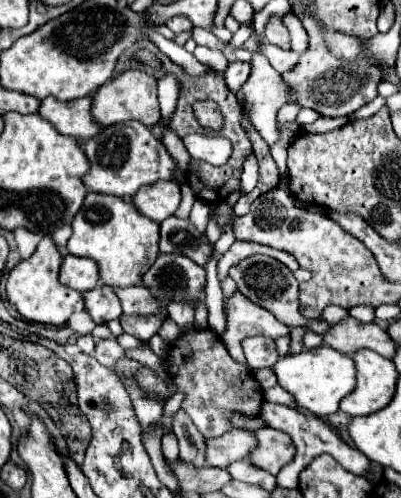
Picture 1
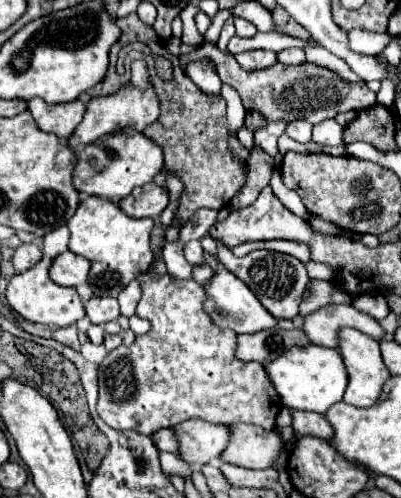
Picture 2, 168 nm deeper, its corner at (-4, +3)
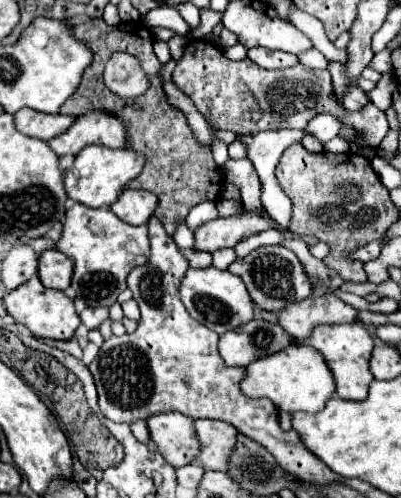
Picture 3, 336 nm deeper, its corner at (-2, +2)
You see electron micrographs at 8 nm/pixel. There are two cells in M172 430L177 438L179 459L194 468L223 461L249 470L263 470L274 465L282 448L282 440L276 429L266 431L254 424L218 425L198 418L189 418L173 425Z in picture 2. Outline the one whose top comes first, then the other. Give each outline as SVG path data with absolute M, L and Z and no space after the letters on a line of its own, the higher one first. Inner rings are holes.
M189 418L172 426L177 438L178 457L194 468L215 463L229 444L226 425L210 424L198 418Z
M246 423L226 425L226 428L229 429L229 444L217 462L223 461L249 470L263 470L274 465L282 448L276 429L266 431Z

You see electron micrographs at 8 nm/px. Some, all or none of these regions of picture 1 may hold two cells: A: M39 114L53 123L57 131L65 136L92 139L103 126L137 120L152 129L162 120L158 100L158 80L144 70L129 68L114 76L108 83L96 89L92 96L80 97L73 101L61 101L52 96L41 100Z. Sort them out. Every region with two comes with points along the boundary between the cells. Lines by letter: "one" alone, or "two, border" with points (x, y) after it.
A: two, border (92, 96), (90, 112), (94, 120), (102, 126)

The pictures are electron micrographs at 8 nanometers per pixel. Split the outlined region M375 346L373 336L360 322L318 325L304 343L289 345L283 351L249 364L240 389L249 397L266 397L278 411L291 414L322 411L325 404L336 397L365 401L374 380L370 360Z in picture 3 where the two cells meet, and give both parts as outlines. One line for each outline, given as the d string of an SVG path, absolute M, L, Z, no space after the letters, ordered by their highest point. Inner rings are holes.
M358 322L355 324L333 324L315 326L313 334L304 345L319 350L328 369L331 369L335 377L336 396L351 401L365 401L369 387L374 380L371 374L370 360L373 348L373 336L368 332L366 325Z
M293 344L283 351L253 361L246 367L247 374L240 389L249 397L266 397L278 411L315 413L322 411L331 398L336 398L335 377L328 369L322 353L309 345Z

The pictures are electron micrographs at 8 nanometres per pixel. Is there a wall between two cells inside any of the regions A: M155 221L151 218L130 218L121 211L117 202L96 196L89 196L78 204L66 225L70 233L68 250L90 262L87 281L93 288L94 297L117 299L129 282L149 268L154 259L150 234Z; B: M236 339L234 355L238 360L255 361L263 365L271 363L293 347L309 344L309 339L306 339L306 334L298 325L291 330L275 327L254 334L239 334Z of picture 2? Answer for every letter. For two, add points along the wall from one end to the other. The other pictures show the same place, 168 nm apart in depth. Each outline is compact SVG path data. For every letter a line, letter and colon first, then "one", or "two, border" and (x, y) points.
A: one
B: one

